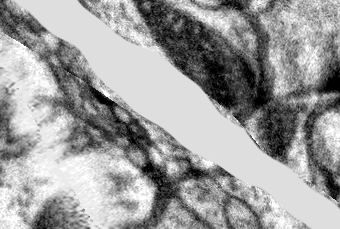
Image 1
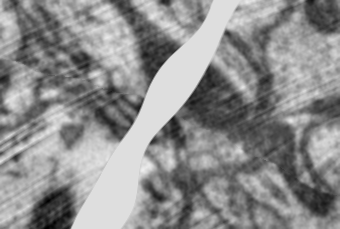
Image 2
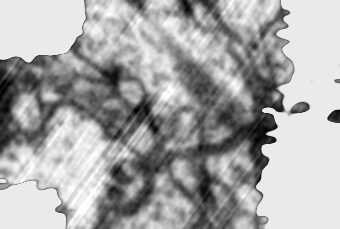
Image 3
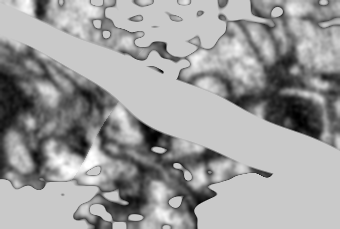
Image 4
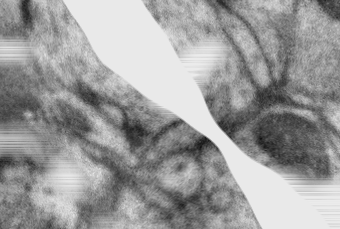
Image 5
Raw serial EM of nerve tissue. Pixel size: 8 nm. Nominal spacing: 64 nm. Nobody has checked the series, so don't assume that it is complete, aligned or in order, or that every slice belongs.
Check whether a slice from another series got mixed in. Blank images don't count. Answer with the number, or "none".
none

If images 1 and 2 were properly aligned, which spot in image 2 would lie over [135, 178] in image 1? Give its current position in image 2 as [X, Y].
[166, 187]

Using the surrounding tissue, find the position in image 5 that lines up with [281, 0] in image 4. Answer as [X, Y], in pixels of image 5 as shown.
[278, 18]

